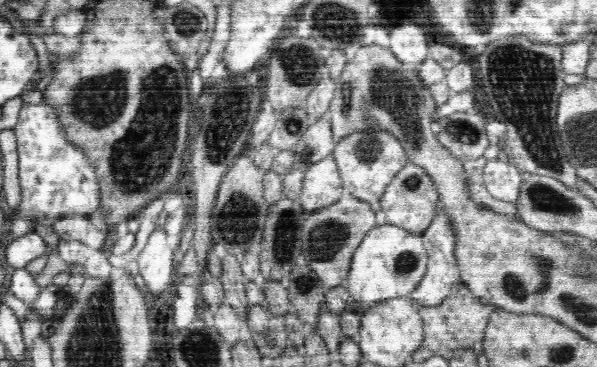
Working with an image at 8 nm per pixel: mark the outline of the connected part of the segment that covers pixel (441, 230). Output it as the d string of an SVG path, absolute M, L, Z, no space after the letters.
M438 213L431 224L422 232L424 235L423 243L428 254L427 270L416 289L409 293L415 303L421 306L434 307L440 305L450 295L452 286L460 282L460 272L457 271L457 261L454 257L456 241L452 239L451 227L448 225L448 219L445 219L443 213Z

